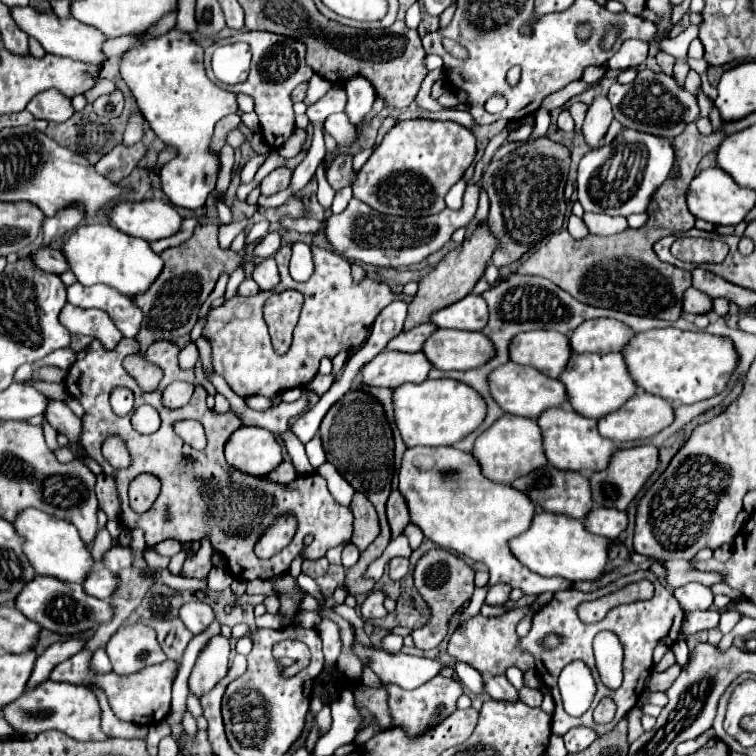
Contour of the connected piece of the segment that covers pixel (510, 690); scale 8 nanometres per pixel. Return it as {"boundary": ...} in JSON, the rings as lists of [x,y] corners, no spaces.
{"boundary":[[[492,676],[488,678],[488,692],[494,700],[502,700],[502,702],[516,702],[518,698],[518,690],[508,682],[506,676]]]}

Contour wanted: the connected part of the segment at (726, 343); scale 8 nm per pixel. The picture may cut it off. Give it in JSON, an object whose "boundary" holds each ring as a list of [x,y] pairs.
{"boundary":[[[676,328],[648,330],[638,334],[626,348],[628,370],[640,388],[650,394],[662,396],[670,402],[694,404],[708,400],[730,384],[730,378],[738,366],[738,352],[728,336],[716,336],[708,332],[684,332]]]}

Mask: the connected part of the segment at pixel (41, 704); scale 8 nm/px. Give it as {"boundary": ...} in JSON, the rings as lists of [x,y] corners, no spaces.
{"boundary":[[[46,680],[36,690],[22,694],[16,702],[4,708],[2,714],[24,734],[60,730],[74,740],[106,740],[106,734],[100,730],[100,706],[96,704],[96,696],[86,686]]]}

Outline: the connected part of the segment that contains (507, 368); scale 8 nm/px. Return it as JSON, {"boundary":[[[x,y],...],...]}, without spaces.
{"boundary":[[[508,362],[490,374],[490,390],[504,412],[524,418],[538,418],[542,412],[550,408],[562,408],[564,404],[570,402],[570,396],[558,378],[544,376],[536,368],[522,366],[516,362]]]}

